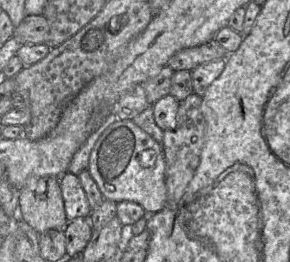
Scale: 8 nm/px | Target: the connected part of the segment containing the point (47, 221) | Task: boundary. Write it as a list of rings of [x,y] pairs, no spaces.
[[[31,178],[19,191],[18,216],[39,234],[50,229],[65,231],[68,220],[59,178]]]

